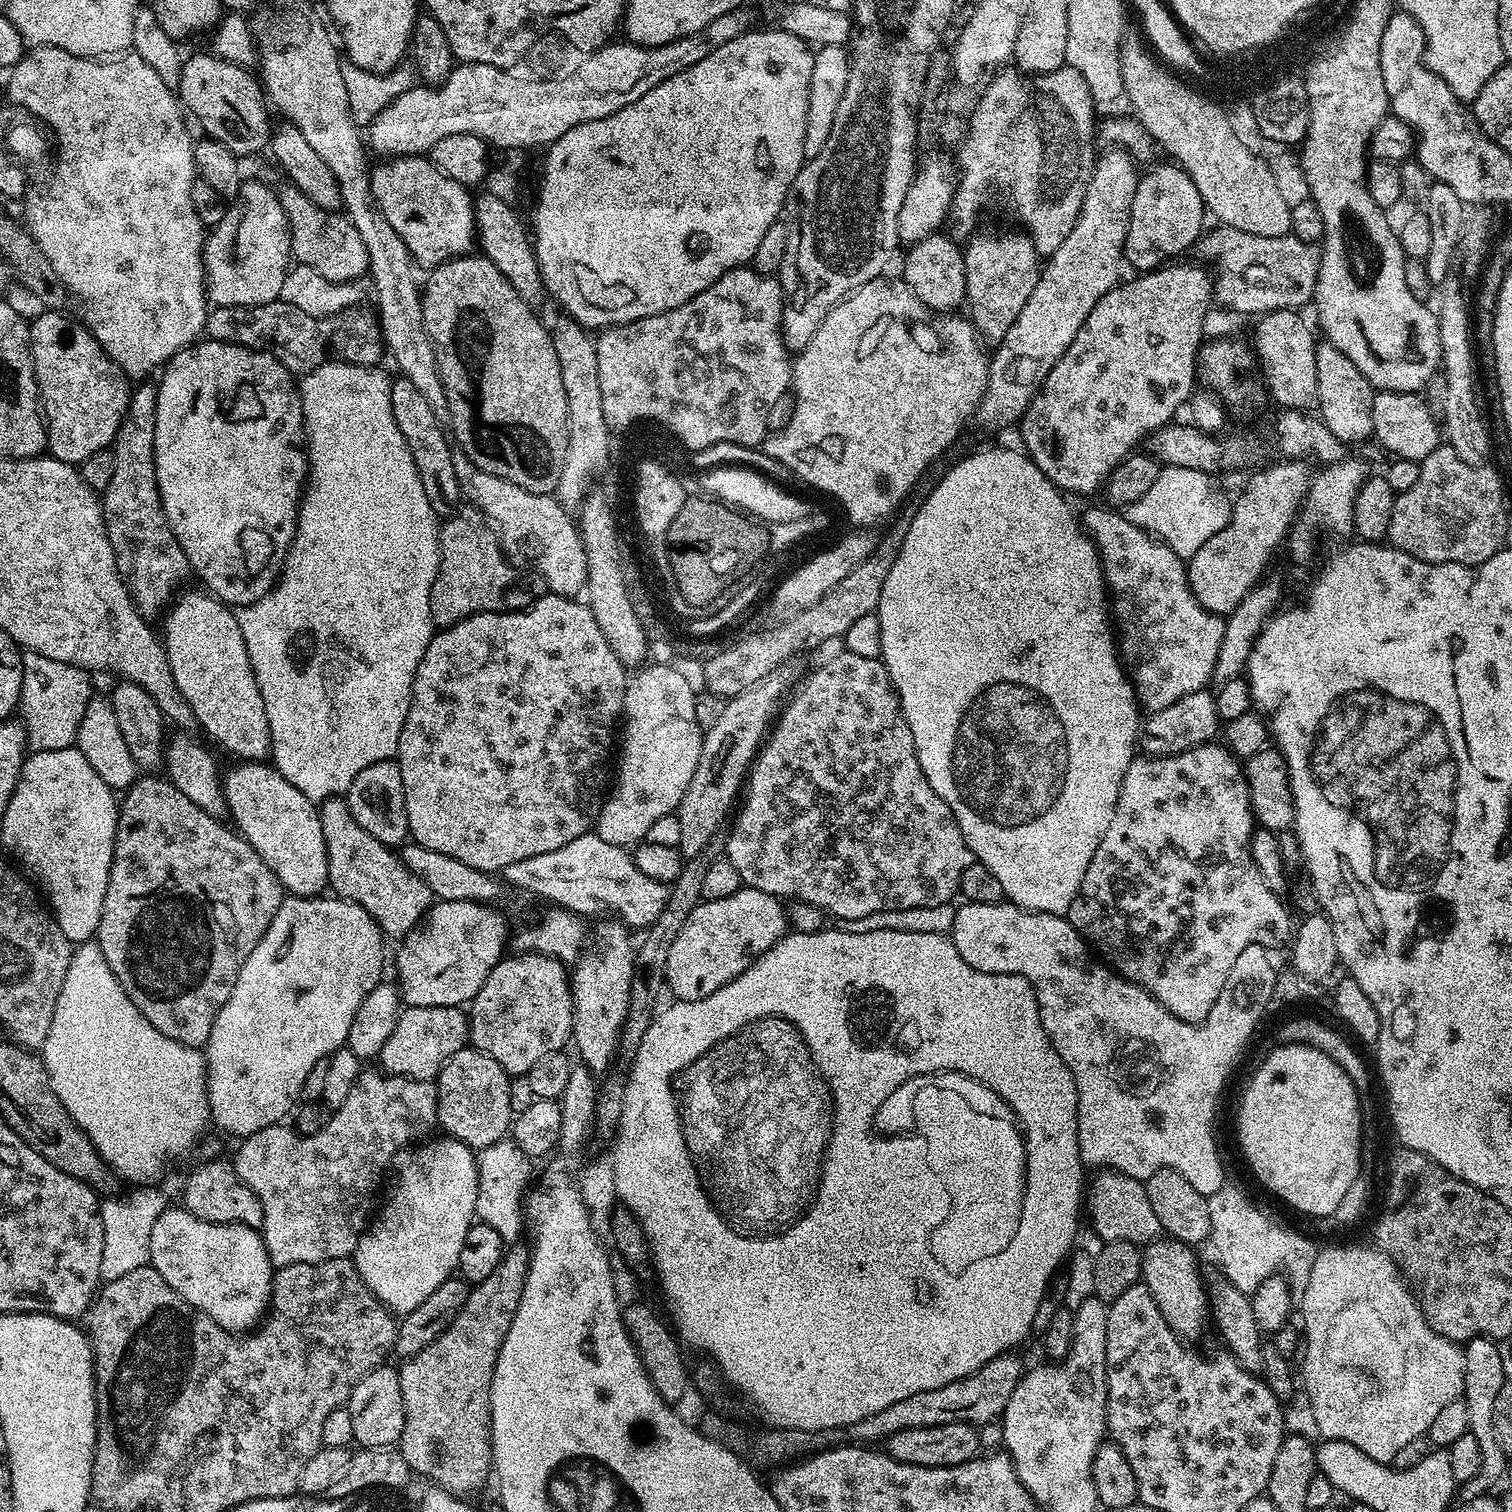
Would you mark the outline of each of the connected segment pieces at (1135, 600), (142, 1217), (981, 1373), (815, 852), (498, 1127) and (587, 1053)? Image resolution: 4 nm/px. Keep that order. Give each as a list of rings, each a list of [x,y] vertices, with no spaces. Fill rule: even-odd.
[[[1111,507],[1088,508],[1082,512],[1082,527],[1100,551],[1104,567],[1104,582],[1110,597],[1110,616],[1118,633],[1118,652],[1132,681],[1137,701],[1145,713],[1166,710],[1166,706],[1186,698],[1186,694],[1205,691],[1209,687],[1214,662],[1224,637],[1223,615],[1208,612],[1196,601],[1188,581],[1185,561],[1162,540],[1134,526],[1119,511]]]
[[[136,1186],[130,1196],[112,1196],[101,1199],[100,1217],[102,1218],[102,1270],[101,1281],[122,1278],[130,1270],[147,1268],[150,1264],[150,1230],[154,1222],[170,1207],[170,1200],[164,1197],[160,1186]]]
[[[1016,1354],[995,1356],[986,1362],[974,1374],[966,1378],[958,1378],[946,1386],[938,1386],[934,1390],[918,1390],[918,1394],[909,1394],[902,1402],[894,1402],[886,1406],[886,1410],[878,1410],[878,1414],[870,1414],[850,1426],[853,1441],[868,1446],[871,1440],[887,1441],[888,1437],[898,1434],[898,1430],[911,1428],[933,1428],[943,1424],[975,1424],[983,1426],[991,1420],[999,1421],[1006,1410],[1006,1402],[1010,1402],[1010,1394],[1014,1394],[1014,1386],[1018,1386],[1020,1377],[1024,1375],[1025,1365],[1020,1365]]]
[[[840,650],[837,656],[830,657],[817,672],[809,674],[808,681],[800,688],[800,693],[788,705],[786,704],[783,705],[784,713],[782,708],[766,743],[761,747],[750,769],[750,775],[746,780],[746,791],[739,805],[740,813],[739,808],[735,813],[736,825],[731,825],[728,833],[726,855],[730,862],[734,862],[734,870],[738,870],[741,885],[762,890],[777,898],[793,896],[791,898],[793,901],[809,904],[819,908],[829,917],[838,919],[863,918],[878,911],[909,910],[911,907],[930,907],[949,903],[953,899],[951,896],[955,897],[960,891],[962,870],[966,870],[966,866],[974,863],[974,857],[970,846],[966,846],[962,838],[962,830],[950,806],[946,806],[946,802],[942,802],[942,798],[934,794],[934,786],[930,786],[918,762],[914,734],[910,734],[910,726],[900,708],[900,699],[896,696],[883,660],[861,658],[859,654]]]
[[[471,1046],[458,1050],[440,1068],[439,1076],[434,1080],[438,1098],[437,1125],[441,1129],[444,1127],[451,1139],[461,1140],[473,1150],[505,1139],[514,1123],[509,1079],[508,1071],[498,1066],[494,1058]]]
[[[600,918],[595,921],[596,929],[591,929],[590,939],[583,949],[582,955],[576,961],[570,972],[572,985],[572,1038],[571,1043],[576,1044],[575,1055],[580,1055],[579,1063],[589,1068],[594,1074],[604,1074],[609,1071],[612,1059],[618,1056],[620,1047],[620,1034],[624,1031],[624,1018],[628,1013],[628,995],[632,985],[632,975],[636,969],[636,957],[634,955],[634,940],[630,935],[630,929],[619,918]]]

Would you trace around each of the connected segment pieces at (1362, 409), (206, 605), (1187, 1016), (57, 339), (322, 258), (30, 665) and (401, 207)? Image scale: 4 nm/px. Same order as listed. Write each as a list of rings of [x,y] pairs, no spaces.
[[[1327,342],[1317,343],[1316,365],[1318,366],[1318,416],[1344,445],[1354,446],[1363,440],[1371,441],[1374,430],[1374,414],[1372,413],[1372,398],[1374,389],[1372,383],[1338,350]]]
[[[181,591],[163,617],[165,620],[162,643],[168,652],[170,670],[174,674],[174,680],[180,693],[186,698],[192,710],[193,719],[208,731],[212,739],[217,740],[226,751],[240,756],[236,758],[241,761],[263,761],[269,755],[272,747],[270,722],[266,718],[262,690],[258,690],[250,654],[246,650],[246,638],[242,638],[242,630],[238,626],[236,612],[223,600],[217,600],[207,591],[199,591]]]
[[[1223,743],[1199,744],[1196,748],[1173,756],[1144,754],[1139,758],[1133,758],[1124,772],[1118,800],[1114,806],[1114,816],[1110,818],[1110,826],[1106,826],[1106,834],[1102,834],[1102,842],[1098,842],[1098,850],[1094,850],[1090,866],[1086,866],[1080,892],[1068,907],[1066,919],[1095,949],[1099,959],[1107,967],[1119,972],[1125,980],[1142,986],[1163,1008],[1170,1010],[1170,1014],[1185,1020],[1188,1024],[1201,1024],[1210,1014],[1214,1002],[1218,1002],[1218,994],[1224,989],[1224,983],[1230,974],[1230,966],[1234,966],[1234,958],[1238,958],[1238,954],[1242,954],[1246,946],[1261,944],[1263,948],[1275,950],[1279,944],[1287,945],[1294,932],[1294,922],[1292,924],[1291,918],[1288,917],[1289,909],[1286,904],[1284,909],[1281,897],[1270,890],[1265,880],[1261,880],[1256,863],[1252,860],[1250,845],[1253,831],[1254,817],[1248,802],[1248,783],[1244,780],[1241,761],[1233,756]]]
[[[44,310],[41,316],[29,323],[32,361],[42,415],[48,430],[47,451],[67,464],[81,465],[90,454],[105,451],[115,441],[128,409],[130,380],[114,361],[104,353],[104,347],[92,337],[83,323],[71,320],[60,310]]]
[[[291,182],[285,185],[284,189],[279,189],[278,195],[292,235],[293,257],[299,263],[312,267],[330,282],[359,281],[359,276],[369,271],[366,242],[362,242],[362,234],[354,230],[347,215],[310,202],[310,198],[306,198],[306,194],[302,194],[302,190],[298,190]]]
[[[25,651],[22,659],[24,669],[18,716],[24,725],[27,747],[32,752],[73,747],[86,706],[94,698],[93,677],[83,668],[66,662],[54,662],[54,658],[46,658],[37,652]]]
[[[423,155],[397,156],[385,159],[380,165],[371,169],[372,189],[374,198],[390,226],[406,242],[408,253],[412,255],[417,265],[425,264],[425,269],[431,270],[437,264],[445,264],[457,256],[466,256],[473,251],[477,243],[477,230],[475,210],[473,208],[474,196],[465,185],[454,182],[446,174],[442,174],[432,165],[431,159]]]

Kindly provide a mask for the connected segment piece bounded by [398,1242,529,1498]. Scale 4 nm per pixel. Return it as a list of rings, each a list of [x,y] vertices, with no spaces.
[[[516,1242],[505,1251],[502,1262],[498,1262],[497,1268],[492,1271],[481,1284],[475,1285],[469,1291],[466,1298],[466,1306],[462,1306],[462,1310],[454,1318],[454,1322],[450,1322],[450,1326],[438,1338],[434,1338],[434,1342],[430,1342],[430,1346],[426,1346],[426,1350],[422,1350],[418,1355],[403,1361],[404,1365],[399,1365],[400,1381],[402,1382],[402,1402],[406,1410],[406,1422],[404,1429],[400,1435],[399,1449],[402,1458],[406,1458],[409,1469],[413,1473],[416,1472],[426,1479],[432,1480],[433,1485],[439,1486],[452,1496],[461,1498],[471,1497],[471,1492],[476,1492],[484,1483],[489,1483],[492,1467],[492,1379],[494,1378],[494,1370],[498,1362],[498,1354],[502,1350],[502,1342],[506,1338],[506,1334],[510,1330],[510,1322],[514,1322],[514,1314],[518,1310],[518,1302],[522,1302],[522,1290],[526,1286],[526,1274],[528,1273],[528,1253],[527,1247],[523,1248],[523,1243]]]

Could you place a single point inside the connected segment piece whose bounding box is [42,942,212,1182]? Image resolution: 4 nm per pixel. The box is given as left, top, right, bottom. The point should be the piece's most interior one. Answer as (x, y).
(142, 1099)

